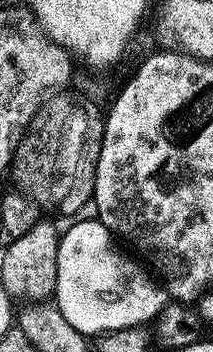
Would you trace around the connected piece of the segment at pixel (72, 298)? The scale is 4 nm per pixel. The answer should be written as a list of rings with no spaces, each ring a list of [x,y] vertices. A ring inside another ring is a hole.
[[[97,218],[72,225],[72,228],[60,234],[58,240],[58,275],[53,297],[64,320],[84,336],[101,336],[129,326],[153,323],[168,301],[168,295],[159,279],[141,261],[133,262],[128,255],[121,254],[114,247],[114,242],[115,235]]]

